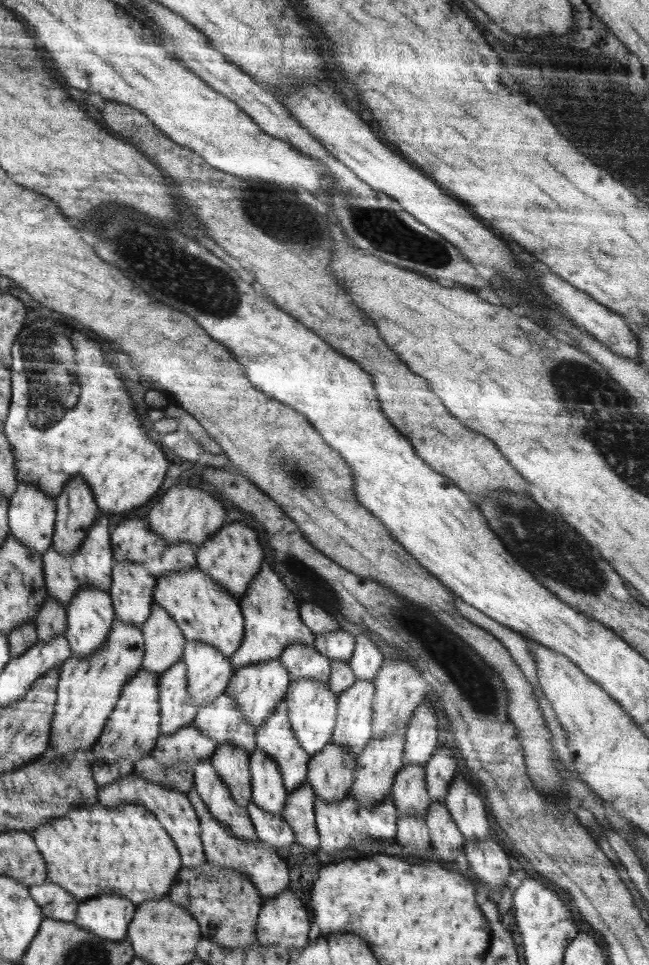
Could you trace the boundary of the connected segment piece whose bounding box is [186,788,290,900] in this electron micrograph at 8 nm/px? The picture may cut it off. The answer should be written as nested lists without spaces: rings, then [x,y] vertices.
[[[195,788],[186,793],[199,816],[200,824],[204,824],[203,848],[208,848],[208,863],[216,868],[232,868],[236,872],[243,873],[266,900],[274,899],[287,890],[290,879],[288,865],[276,850],[270,850],[268,847],[265,849],[260,840],[256,840],[256,844],[246,844],[238,840],[212,816],[212,813],[208,812],[207,804],[199,797],[199,792]]]

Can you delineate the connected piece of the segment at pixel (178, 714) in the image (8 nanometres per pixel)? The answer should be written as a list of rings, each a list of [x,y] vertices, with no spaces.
[[[180,658],[168,671],[159,675],[159,707],[162,709],[162,734],[172,734],[181,726],[190,724],[195,720],[197,708],[187,689],[186,663]]]

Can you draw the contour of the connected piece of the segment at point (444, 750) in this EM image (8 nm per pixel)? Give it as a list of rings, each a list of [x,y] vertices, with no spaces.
[[[450,744],[438,747],[425,764],[425,779],[431,802],[445,800],[449,786],[456,774],[456,759]]]

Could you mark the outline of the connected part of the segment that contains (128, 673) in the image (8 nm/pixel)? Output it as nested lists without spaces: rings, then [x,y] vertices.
[[[115,618],[110,638],[106,646],[87,658],[78,658],[75,654],[62,664],[59,671],[58,702],[55,704],[54,722],[51,723],[51,744],[57,753],[67,754],[74,750],[89,751],[103,734],[107,720],[114,712],[119,702],[122,690],[143,666],[143,656],[146,654],[146,641],[143,639],[143,629],[124,624]]]

